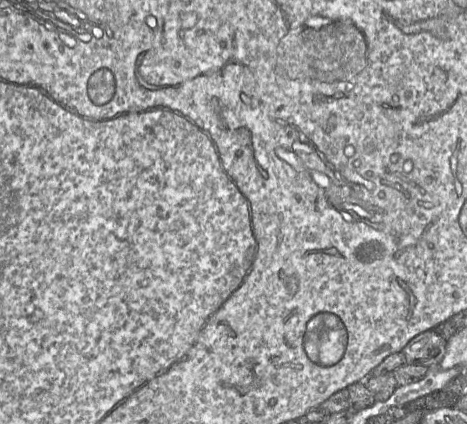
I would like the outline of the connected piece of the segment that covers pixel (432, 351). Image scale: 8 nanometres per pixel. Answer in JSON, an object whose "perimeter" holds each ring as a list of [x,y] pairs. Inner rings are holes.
{"perimeter":[[[433,329],[422,332],[402,349],[405,363],[428,368],[438,366],[445,354],[446,345],[447,341]]]}

